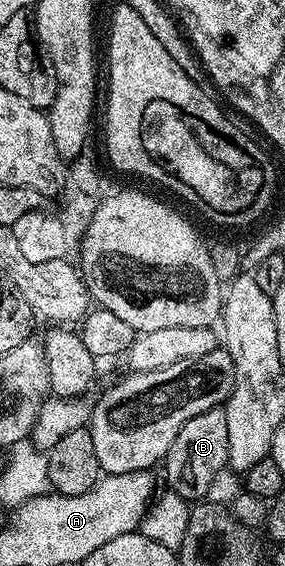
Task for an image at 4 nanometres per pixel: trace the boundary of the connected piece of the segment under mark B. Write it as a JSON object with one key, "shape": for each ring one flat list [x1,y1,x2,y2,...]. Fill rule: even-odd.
{"shape":[[223,406,211,407,190,417,190,421,178,429,178,437,174,437,162,460,162,467,168,470,167,486,171,490,177,491,183,499,199,500,200,491,206,490,215,481,216,474,228,467,228,434]]}

